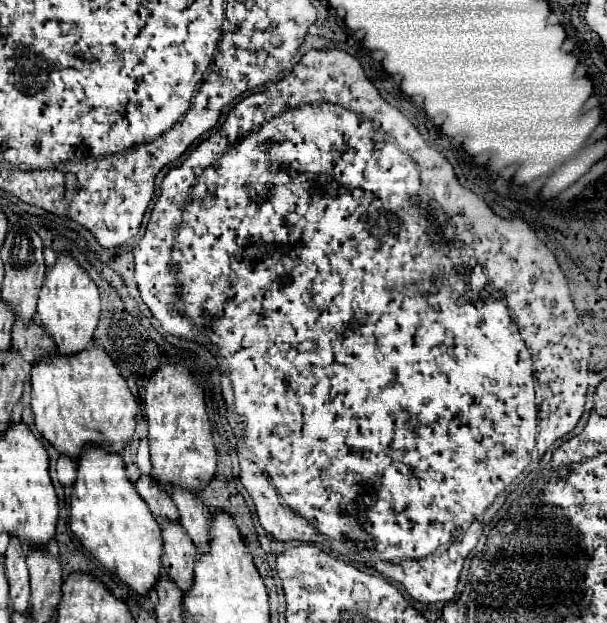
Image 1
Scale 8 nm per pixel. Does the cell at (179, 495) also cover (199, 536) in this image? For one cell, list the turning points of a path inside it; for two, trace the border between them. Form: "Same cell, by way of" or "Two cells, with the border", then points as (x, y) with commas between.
Same cell, by way of (200, 522)

